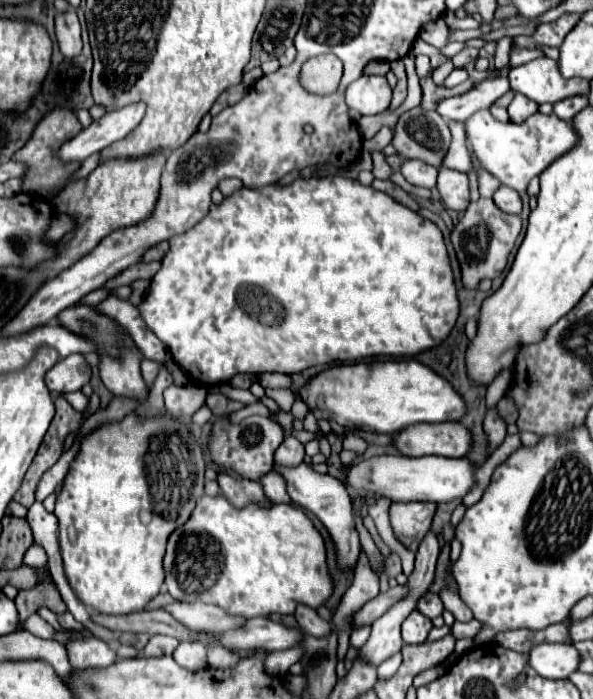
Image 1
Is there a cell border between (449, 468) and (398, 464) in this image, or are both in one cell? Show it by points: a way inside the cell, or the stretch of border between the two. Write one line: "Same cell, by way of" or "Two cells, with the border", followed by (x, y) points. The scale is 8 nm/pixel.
Same cell, by way of (423, 476)

